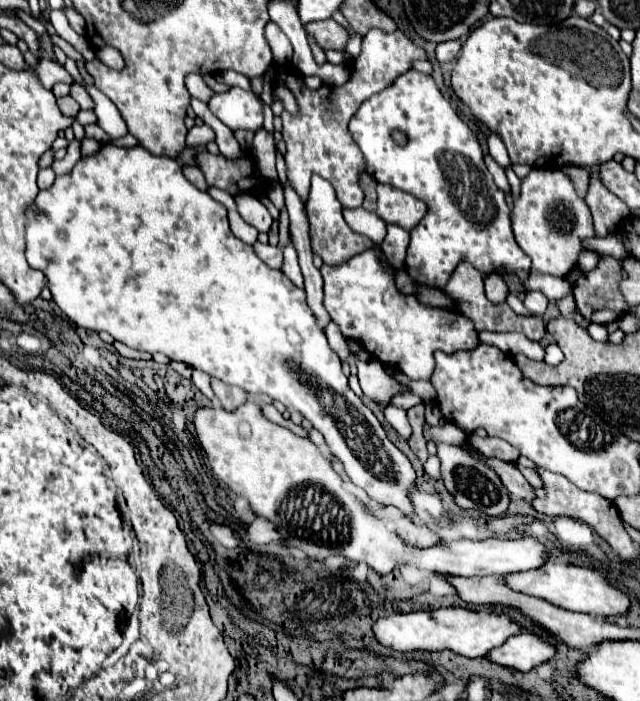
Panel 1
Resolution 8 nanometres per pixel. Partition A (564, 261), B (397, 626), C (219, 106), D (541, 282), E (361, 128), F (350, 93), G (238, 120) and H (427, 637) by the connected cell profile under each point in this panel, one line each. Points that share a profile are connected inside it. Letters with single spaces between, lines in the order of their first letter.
A
B H
C G
D
E
F

